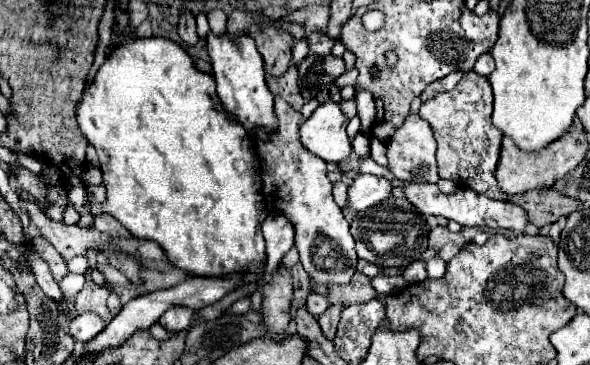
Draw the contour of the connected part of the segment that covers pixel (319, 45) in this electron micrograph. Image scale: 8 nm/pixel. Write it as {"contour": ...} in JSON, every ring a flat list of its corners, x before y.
{"contour":[[312,32,308,36,308,44,310,44,310,52,314,54,320,54,320,56,326,56,330,54,332,46,334,46,334,38,330,38,326,32]]}

